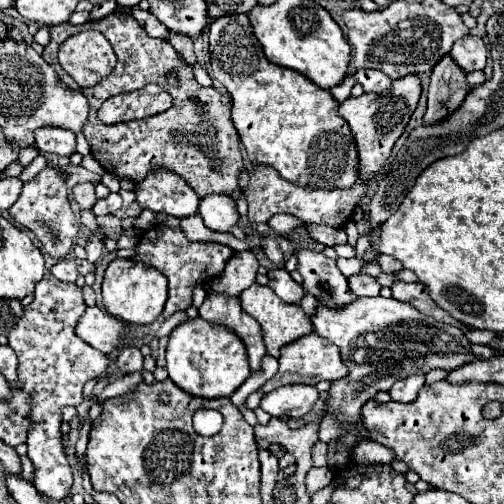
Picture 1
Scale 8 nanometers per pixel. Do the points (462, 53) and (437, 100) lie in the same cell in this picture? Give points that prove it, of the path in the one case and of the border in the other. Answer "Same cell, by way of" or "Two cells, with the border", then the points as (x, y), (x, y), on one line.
Two cells, with the border (450, 53), (452, 55), (452, 58), (454, 58), (454, 60), (456, 61), (456, 64), (459, 64), (460, 68), (463, 68), (468, 73)

